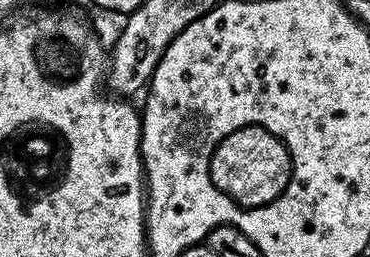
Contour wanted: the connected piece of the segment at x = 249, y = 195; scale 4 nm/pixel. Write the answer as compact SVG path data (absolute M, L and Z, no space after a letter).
M248 125L220 141L209 164L212 182L247 209L273 202L290 181L290 153L285 144L266 128Z

